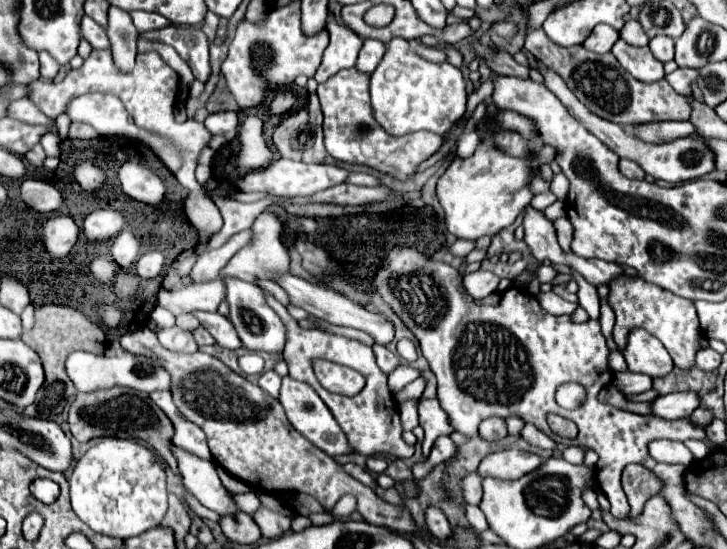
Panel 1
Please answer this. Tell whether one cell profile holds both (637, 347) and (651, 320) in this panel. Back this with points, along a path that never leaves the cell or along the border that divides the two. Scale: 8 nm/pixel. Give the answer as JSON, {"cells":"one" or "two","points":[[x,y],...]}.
{"cells":"two","points":[[621,351],[627,344],[627,335],[630,333],[630,330],[633,330],[635,327],[642,327],[662,342],[664,348],[670,353],[675,365]]}

